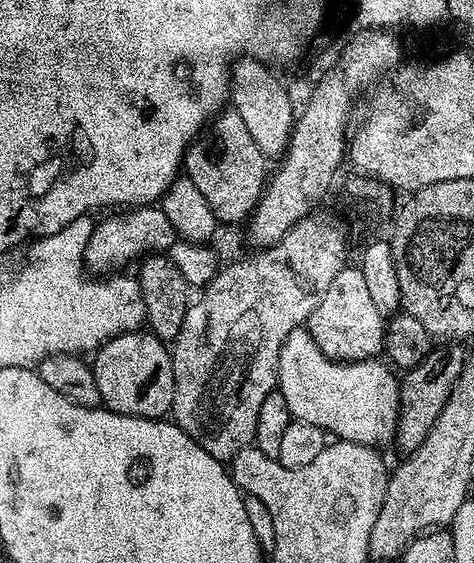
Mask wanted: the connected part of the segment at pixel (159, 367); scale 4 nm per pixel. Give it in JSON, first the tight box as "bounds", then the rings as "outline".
{"bounds":[93,331,173,419],"outline":[[[150,331],[122,333],[110,337],[94,350],[93,368],[101,402],[114,413],[130,417],[163,419],[171,412],[173,403],[173,367],[171,350]]]}

